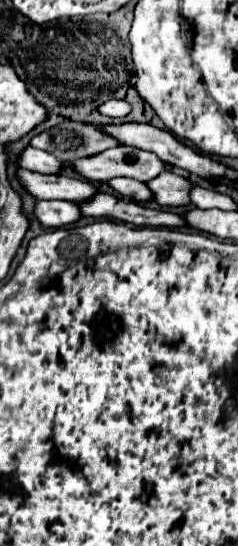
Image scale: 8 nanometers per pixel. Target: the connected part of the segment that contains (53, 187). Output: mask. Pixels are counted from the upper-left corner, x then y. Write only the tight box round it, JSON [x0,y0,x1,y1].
[18,170,98,200]

